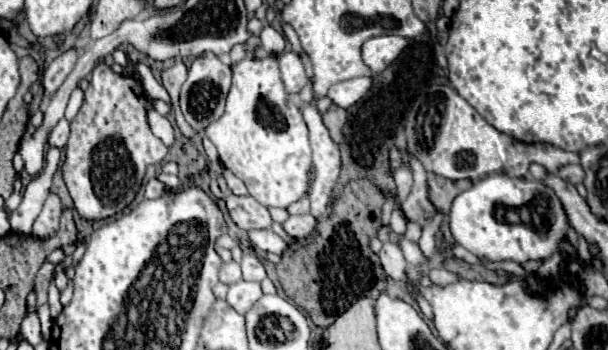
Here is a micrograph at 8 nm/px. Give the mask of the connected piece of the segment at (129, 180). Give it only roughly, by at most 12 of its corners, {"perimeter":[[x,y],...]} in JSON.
{"perimeter":[[92,70],[64,182],[84,220],[166,156],[136,78]]}

